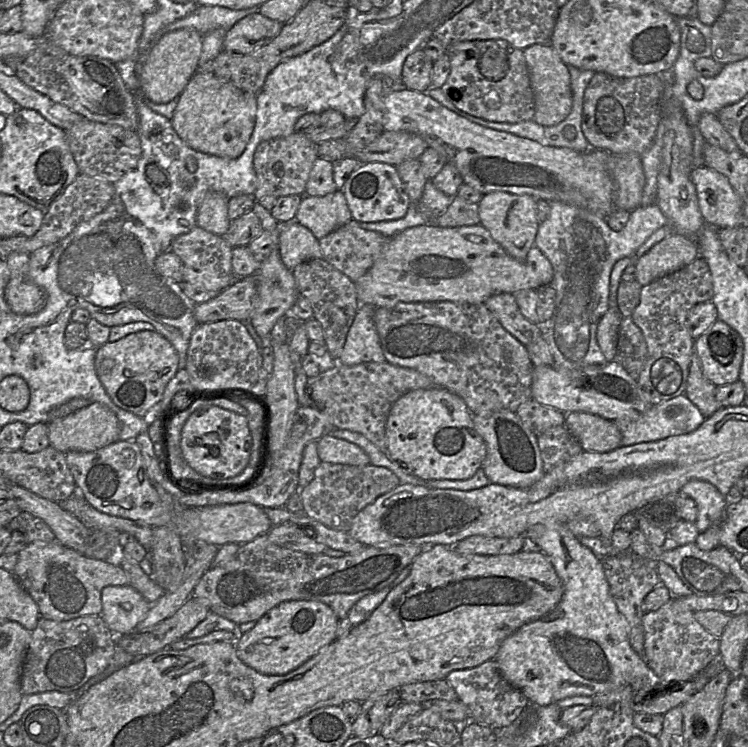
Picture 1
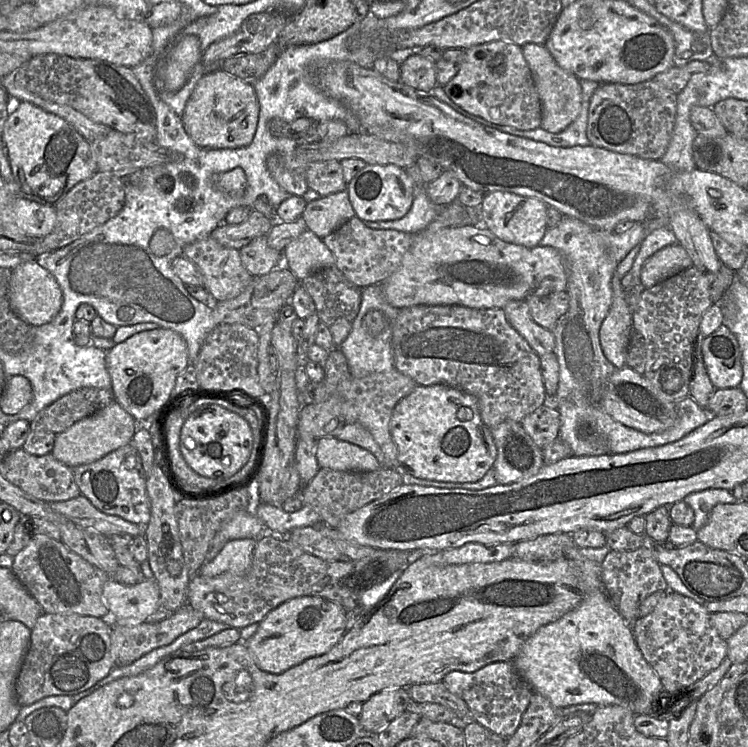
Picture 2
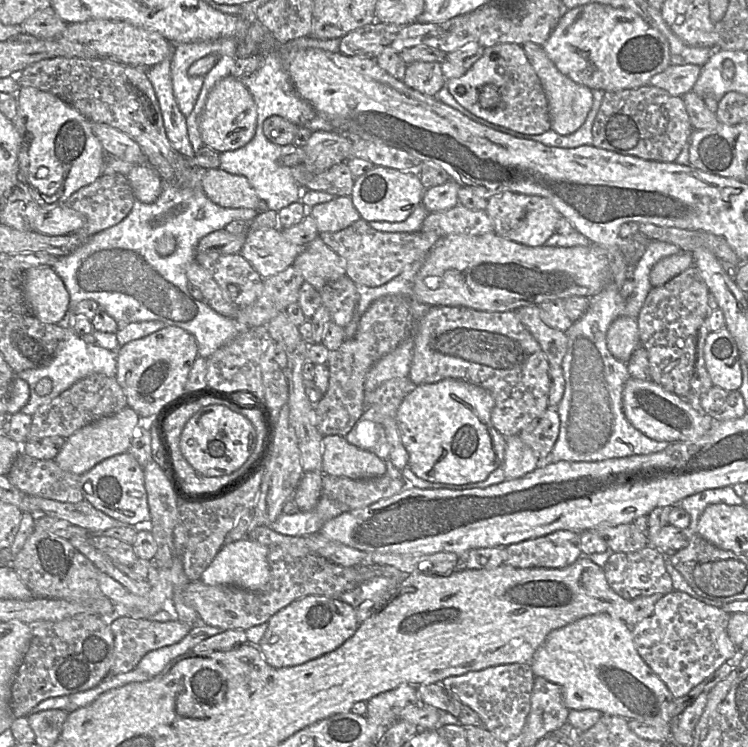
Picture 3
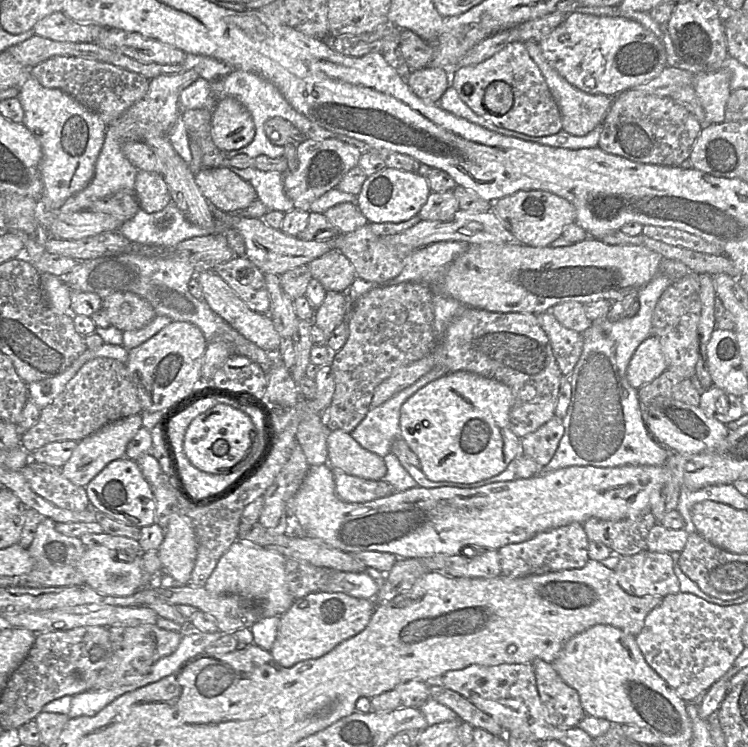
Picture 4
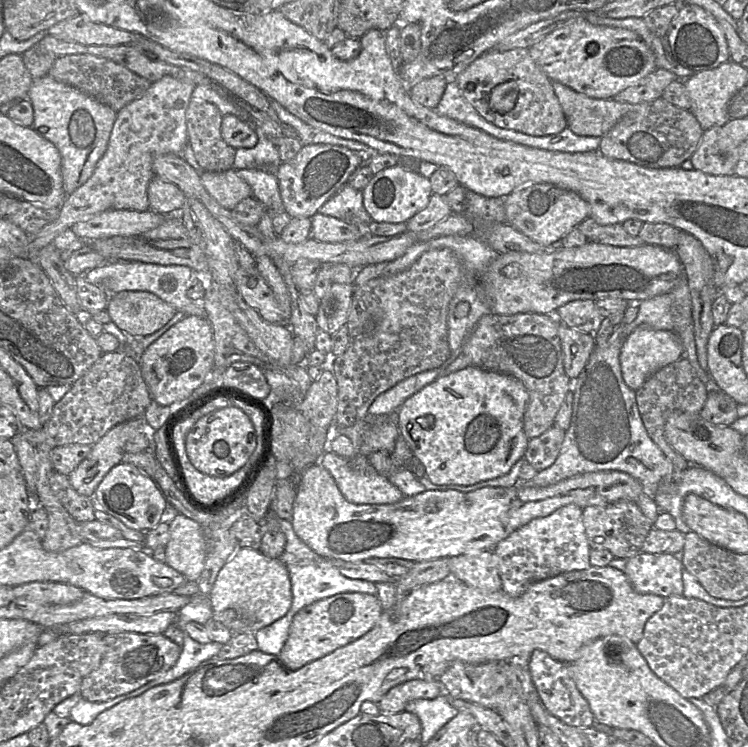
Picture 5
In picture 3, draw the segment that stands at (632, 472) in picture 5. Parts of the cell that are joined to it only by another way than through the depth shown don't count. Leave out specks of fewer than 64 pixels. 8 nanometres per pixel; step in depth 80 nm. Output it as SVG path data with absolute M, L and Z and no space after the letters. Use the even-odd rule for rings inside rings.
M659 240L648 241L642 256L631 271L635 289L624 301L619 288L610 283L589 299L585 314L565 331L568 348L562 361L565 389L556 407L560 417L557 441L546 457L538 459L538 468L560 461L597 462L632 455L647 455L667 448L671 443L656 441L637 430L625 417L622 393L629 373L627 363L617 360L607 347L606 335L610 325L621 316L637 318L652 289L650 271L662 258L679 253L678 246Z

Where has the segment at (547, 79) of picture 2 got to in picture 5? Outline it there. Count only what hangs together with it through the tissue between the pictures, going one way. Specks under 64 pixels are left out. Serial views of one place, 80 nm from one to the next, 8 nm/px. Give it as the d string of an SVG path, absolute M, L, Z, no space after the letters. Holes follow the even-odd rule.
M552 81L552 87L568 128L579 136L602 138L633 107L613 98L590 98L556 81Z

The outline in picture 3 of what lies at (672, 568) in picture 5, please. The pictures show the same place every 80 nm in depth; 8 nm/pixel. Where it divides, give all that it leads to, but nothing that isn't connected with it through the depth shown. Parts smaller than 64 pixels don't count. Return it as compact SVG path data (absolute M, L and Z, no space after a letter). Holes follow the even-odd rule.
M647 545L635 552L613 552L603 569L611 589L626 600L654 594L665 595L674 591L671 576L666 570L666 559L667 556L664 552Z

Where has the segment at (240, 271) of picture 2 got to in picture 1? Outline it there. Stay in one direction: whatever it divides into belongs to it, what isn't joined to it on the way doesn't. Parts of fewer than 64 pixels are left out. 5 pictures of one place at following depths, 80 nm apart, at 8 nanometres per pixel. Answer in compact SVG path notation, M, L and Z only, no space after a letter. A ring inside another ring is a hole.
M197 226L177 236L170 247L170 251L175 253L183 264L183 282L201 290L217 293L222 292L237 280L232 269L232 249L221 236Z

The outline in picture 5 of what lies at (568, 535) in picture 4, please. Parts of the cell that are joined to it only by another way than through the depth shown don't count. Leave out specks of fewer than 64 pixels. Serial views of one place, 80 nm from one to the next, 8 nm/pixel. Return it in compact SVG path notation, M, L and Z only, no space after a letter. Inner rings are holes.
M569 504L557 509L552 514L535 518L500 541L493 552L497 558L497 567L502 584L502 591L510 597L521 596L534 583L555 577L559 574L588 569L590 564L590 546L582 520L582 508Z

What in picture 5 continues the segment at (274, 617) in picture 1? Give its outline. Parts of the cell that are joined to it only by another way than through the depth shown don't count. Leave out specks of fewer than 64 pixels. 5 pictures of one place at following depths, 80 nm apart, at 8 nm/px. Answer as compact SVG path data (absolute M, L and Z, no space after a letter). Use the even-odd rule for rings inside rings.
M344 592L316 601L295 614L278 657L288 669L300 669L365 635L374 627L382 612L378 597L365 593Z

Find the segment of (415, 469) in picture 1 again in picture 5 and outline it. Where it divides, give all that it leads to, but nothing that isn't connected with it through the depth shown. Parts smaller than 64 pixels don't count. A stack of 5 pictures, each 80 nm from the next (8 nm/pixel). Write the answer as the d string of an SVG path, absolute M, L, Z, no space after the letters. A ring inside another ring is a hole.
M467 366L438 377L407 398L397 411L396 422L400 436L423 464L426 475L433 484L469 486L507 474L523 458L529 441L523 429L523 416L528 402L529 394L519 380Z

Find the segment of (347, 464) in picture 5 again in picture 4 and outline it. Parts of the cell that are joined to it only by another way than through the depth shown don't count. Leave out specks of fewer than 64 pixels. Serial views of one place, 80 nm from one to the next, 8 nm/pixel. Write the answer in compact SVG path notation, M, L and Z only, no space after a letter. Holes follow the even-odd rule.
M331 468L335 480L337 496L348 503L364 503L388 497L396 489L382 480L367 480L348 475L337 468Z

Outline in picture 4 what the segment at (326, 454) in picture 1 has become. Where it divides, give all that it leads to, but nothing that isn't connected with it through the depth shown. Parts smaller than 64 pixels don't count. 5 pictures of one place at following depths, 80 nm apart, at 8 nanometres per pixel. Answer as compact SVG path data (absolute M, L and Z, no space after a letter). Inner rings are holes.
M330 431L327 436L328 464L344 473L367 480L382 480L387 469L383 458L362 448L349 433Z

